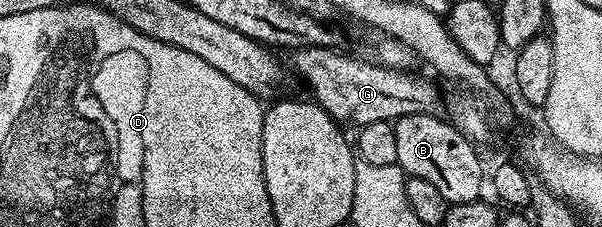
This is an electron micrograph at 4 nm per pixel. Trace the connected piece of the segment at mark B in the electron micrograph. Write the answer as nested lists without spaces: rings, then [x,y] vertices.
[[[408,115],[393,123],[399,157],[396,164],[405,170],[406,176],[423,177],[443,193],[450,203],[470,203],[481,199],[481,186],[486,186],[487,171],[481,168],[474,144],[452,122],[441,115]]]

